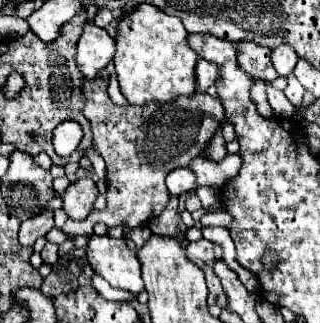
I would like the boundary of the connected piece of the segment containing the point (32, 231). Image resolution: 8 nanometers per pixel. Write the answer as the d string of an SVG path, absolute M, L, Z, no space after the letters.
M42 210L38 216L24 220L20 226L20 244L22 246L32 246L38 238L46 236L54 226L52 220L52 212L50 210Z

